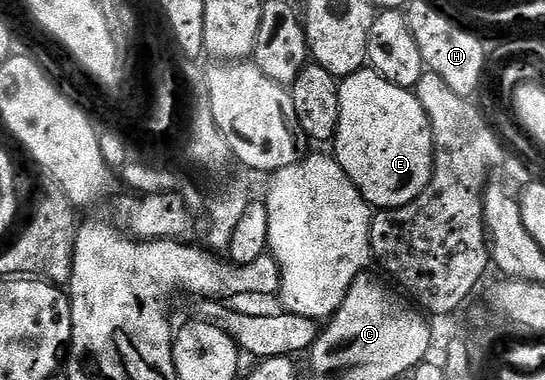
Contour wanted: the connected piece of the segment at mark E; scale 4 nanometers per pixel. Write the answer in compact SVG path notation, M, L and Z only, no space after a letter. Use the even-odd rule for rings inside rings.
M365 68L340 82L338 108L340 115L334 139L334 157L369 207L376 210L397 210L400 206L413 202L432 179L433 152L432 129L415 93L406 88L398 88L398 84L390 84L390 80L383 78L377 70Z

